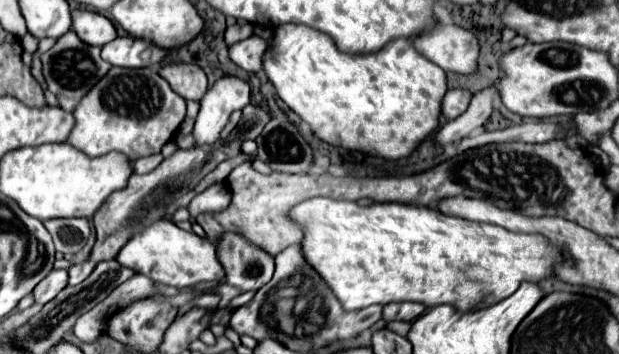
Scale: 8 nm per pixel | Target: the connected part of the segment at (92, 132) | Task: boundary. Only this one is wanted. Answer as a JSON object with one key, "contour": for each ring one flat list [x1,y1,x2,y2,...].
{"contour":[[112,67,76,105,74,129,66,143,80,149,88,157,110,151,124,153,128,159,160,153,160,149,176,135,184,115,186,101,176,95,156,69,124,69]]}

